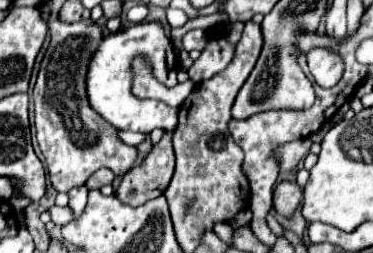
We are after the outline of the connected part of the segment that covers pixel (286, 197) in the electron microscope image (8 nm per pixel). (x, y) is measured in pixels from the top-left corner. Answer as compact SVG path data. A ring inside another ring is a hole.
M279 181L273 189L273 205L279 215L289 217L301 203L301 187L297 181Z

